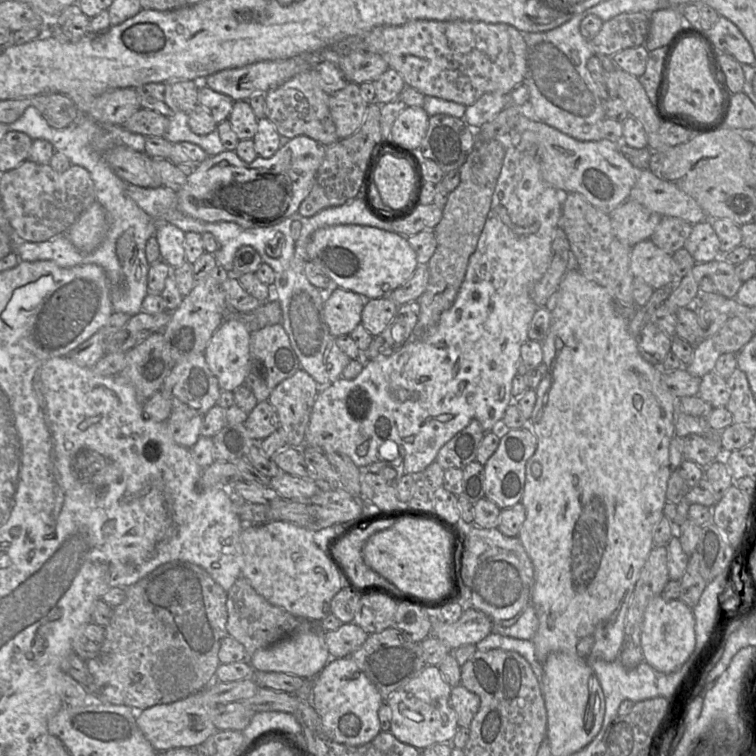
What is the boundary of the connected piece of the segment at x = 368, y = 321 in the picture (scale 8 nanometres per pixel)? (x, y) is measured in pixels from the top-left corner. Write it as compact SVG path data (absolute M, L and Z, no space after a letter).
M388 298L365 300L361 315L361 325L373 336L384 331L396 315L399 305Z

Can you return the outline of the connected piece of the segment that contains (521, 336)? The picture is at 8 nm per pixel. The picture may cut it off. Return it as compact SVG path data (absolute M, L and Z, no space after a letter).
M524 132L517 145L507 145L507 150L490 206L490 210L479 237L475 252L470 256L465 278L452 306L441 314L438 323L428 329L418 340L408 340L399 350L386 358L364 360L361 373L352 380L339 378L321 389L315 399L305 435L305 445L323 452L339 452L349 456L358 466L367 466L374 462L384 462L391 467L394 460L403 458L405 474L422 473L426 467L436 461L440 448L454 435L463 430L472 419L480 422L485 432L498 422L502 422L505 410L514 401L512 381L518 371L521 360L521 347L528 341L528 330L538 306L531 298L531 289L544 276L551 263L551 248L555 230L560 226L563 195L548 184L542 177L538 157L538 145L531 132Z

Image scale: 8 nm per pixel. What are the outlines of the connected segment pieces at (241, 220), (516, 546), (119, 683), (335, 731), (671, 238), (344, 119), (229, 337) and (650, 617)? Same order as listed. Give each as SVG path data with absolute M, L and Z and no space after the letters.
M297 136L271 158L258 156L251 163L241 160L235 151L225 150L219 155L208 157L189 175L184 187L177 192L178 208L185 215L203 222L233 222L245 229L280 224L298 212L301 203L311 192L325 153L326 147L323 144L307 136Z
M462 520L455 523L461 526L461 554L456 558L456 602L464 610L473 608L486 614L492 622L492 633L516 639L532 640L537 628L538 618L533 606L534 567L520 539L508 537L497 528L485 529Z
M180 560L170 561L158 566L145 577L126 587L125 592L125 600L113 608L112 618L105 627L105 639L98 655L86 660L90 672L90 685L85 688L90 695L90 700L97 701L98 703L125 705L133 710L142 711L155 705L169 704L184 699L208 687L215 680L215 673L220 665L218 653L222 640L228 636L226 628L228 617L226 607L227 592L214 581L204 568Z
M351 656L331 658L312 679L310 703L332 742L360 746L381 732L378 710L385 701Z
M662 217L650 240L660 249L673 255L684 248L684 244L692 232L690 223L676 217Z
M353 82L330 94L329 108L339 139L353 135L361 127L368 105L359 85Z
M225 319L203 353L223 391L234 391L245 382L249 368L250 332L244 323Z
M658 595L650 600L641 631L644 661L659 672L669 674L679 670L693 653L696 642L693 611L679 599L666 600Z

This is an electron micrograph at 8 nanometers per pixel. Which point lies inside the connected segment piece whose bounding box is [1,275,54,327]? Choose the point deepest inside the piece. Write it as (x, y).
(23, 299)

